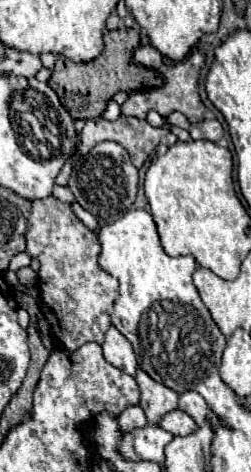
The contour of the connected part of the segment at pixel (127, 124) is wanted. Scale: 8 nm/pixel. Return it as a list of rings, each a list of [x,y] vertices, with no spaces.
[[[121,115],[117,121],[105,121],[101,117],[85,121],[85,127],[81,131],[81,151],[89,151],[91,147],[95,147],[101,141],[117,141],[117,143],[121,143],[123,149],[131,155],[133,165],[141,167],[147,161],[147,157],[151,157],[151,153],[161,143],[161,129],[151,127],[147,121],[135,119],[135,117],[125,117],[125,115]]]

